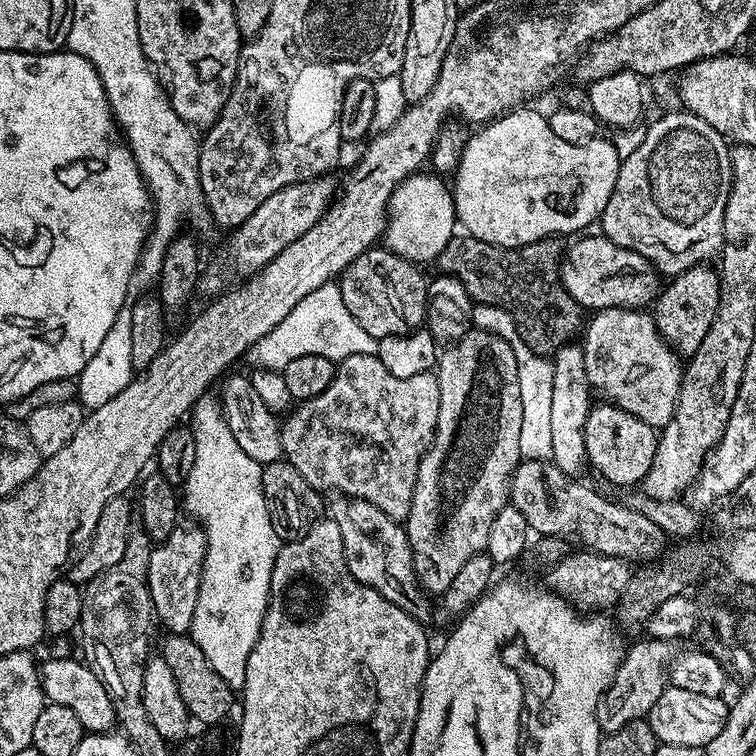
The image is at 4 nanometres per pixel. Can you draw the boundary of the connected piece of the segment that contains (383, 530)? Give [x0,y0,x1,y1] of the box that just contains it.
[326,495,434,621]

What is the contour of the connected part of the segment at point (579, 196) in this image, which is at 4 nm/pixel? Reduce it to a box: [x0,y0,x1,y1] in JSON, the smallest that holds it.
[454,106,622,248]

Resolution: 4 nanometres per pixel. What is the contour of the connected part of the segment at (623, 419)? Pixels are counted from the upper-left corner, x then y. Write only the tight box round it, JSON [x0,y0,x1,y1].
[584,402,657,485]

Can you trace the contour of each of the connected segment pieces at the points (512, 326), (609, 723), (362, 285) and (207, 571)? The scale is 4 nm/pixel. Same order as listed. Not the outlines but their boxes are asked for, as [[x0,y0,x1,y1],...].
[[472,304,554,460],[596,640,674,734],[338,246,428,342],[182,395,282,690]]

